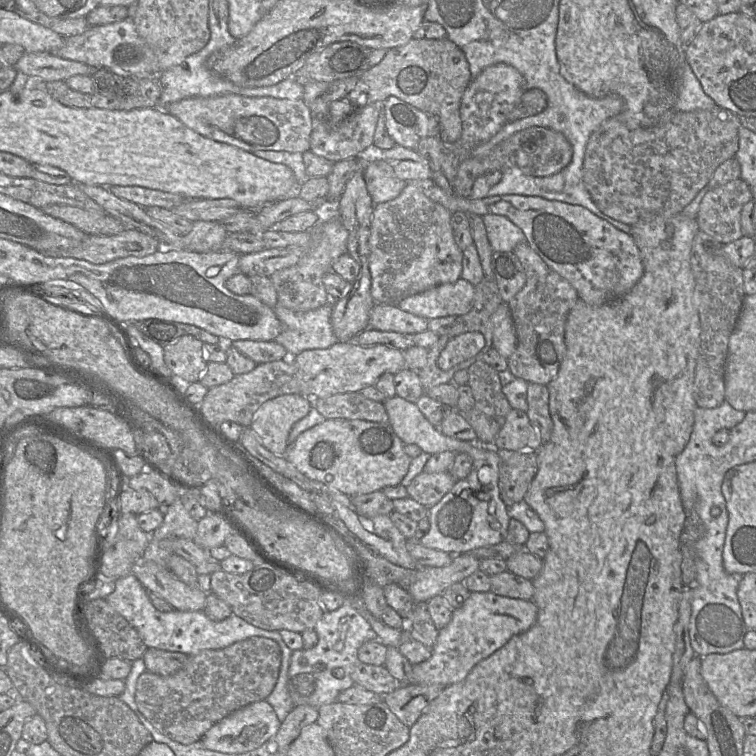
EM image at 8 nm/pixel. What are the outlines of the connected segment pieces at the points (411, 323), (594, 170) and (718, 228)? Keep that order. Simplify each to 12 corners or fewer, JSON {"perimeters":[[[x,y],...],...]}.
{"perimeters":[[[375,304],[369,326],[417,334],[428,319],[396,305]],[[714,106],[587,143],[599,210],[632,226],[680,214],[734,158],[740,117]],[[741,178],[709,190],[699,229],[721,244],[743,236],[740,213],[753,200]]]}

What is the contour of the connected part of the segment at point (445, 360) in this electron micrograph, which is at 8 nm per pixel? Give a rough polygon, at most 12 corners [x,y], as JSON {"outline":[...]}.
{"outline":[[480,332],[451,339],[437,365],[447,371],[475,356],[485,344]]}

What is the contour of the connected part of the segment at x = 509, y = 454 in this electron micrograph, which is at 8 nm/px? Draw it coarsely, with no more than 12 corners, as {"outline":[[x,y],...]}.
{"outline":[[499,449],[499,490],[520,502],[538,471],[537,451]]}

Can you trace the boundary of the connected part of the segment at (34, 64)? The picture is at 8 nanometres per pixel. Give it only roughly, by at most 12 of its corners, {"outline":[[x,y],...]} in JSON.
{"outline":[[26,53],[15,66],[45,83],[94,68],[54,53]]}

